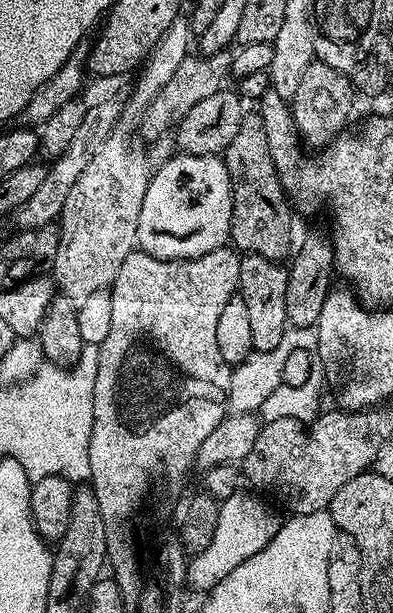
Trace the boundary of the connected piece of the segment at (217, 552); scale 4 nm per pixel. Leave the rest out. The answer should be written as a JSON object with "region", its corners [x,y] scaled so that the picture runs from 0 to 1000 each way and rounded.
{"region":[[[608,798],[588,811],[560,816],[557,863],[547,863],[537,889],[527,889],[517,902],[478,914],[476,951],[483,959],[491,956],[509,967],[542,964],[547,954],[557,954],[557,948],[578,941],[578,935],[590,935],[606,922],[618,922],[628,909],[649,909],[649,902],[659,902],[682,889],[690,876],[700,876],[710,847],[695,842],[697,829],[672,812],[631,806],[621,808],[621,799]]]}

